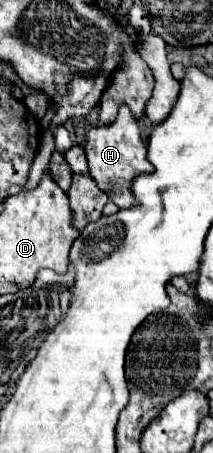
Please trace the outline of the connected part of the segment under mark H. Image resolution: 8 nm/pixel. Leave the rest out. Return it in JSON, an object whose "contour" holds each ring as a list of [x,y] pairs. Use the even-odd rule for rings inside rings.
{"contour":[[[126,105],[120,107],[118,119],[112,125],[98,125],[86,133],[84,151],[88,157],[90,177],[96,181],[98,189],[104,191],[112,203],[120,209],[130,209],[136,205],[136,199],[132,195],[132,181],[142,175],[150,173],[154,167],[146,159],[146,143],[140,137],[140,125],[132,117],[130,109]]]}

